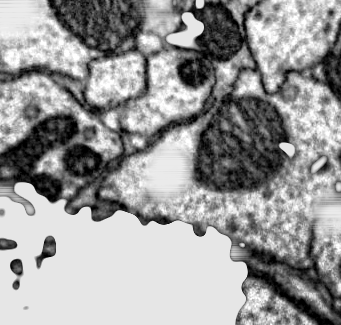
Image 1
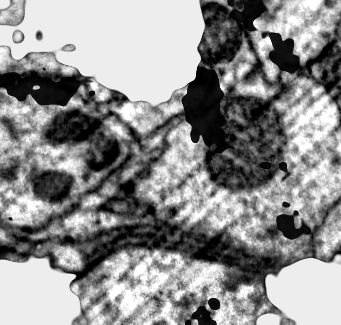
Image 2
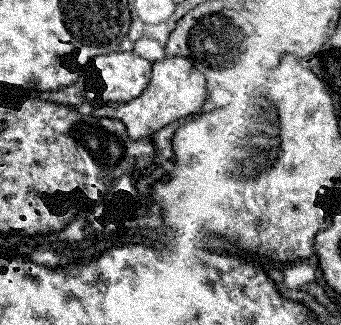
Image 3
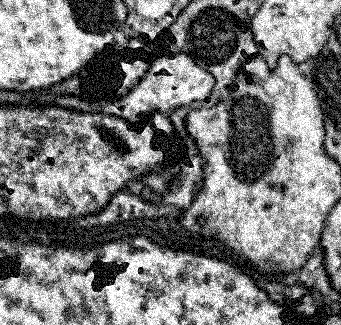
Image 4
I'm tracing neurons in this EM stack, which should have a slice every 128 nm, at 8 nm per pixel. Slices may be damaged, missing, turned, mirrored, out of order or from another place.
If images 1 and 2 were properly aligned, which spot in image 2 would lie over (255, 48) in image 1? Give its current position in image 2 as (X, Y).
(255, 48)

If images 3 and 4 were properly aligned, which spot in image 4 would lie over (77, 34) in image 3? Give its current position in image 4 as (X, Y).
(79, 28)

